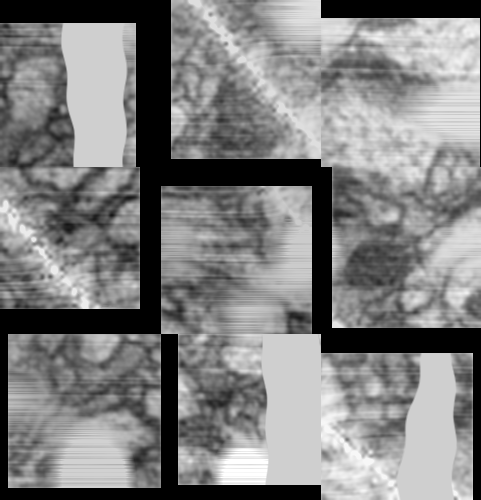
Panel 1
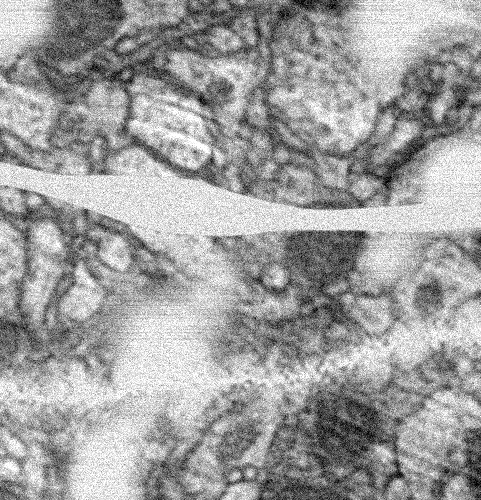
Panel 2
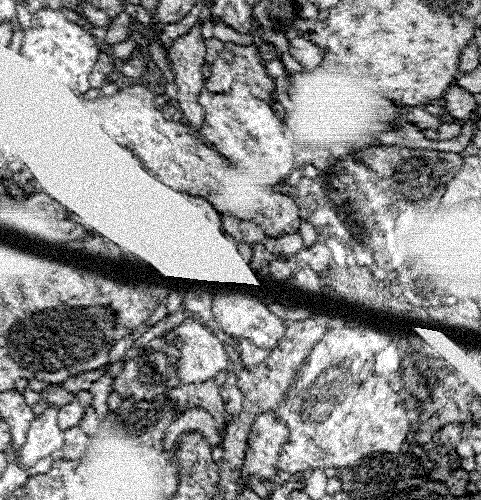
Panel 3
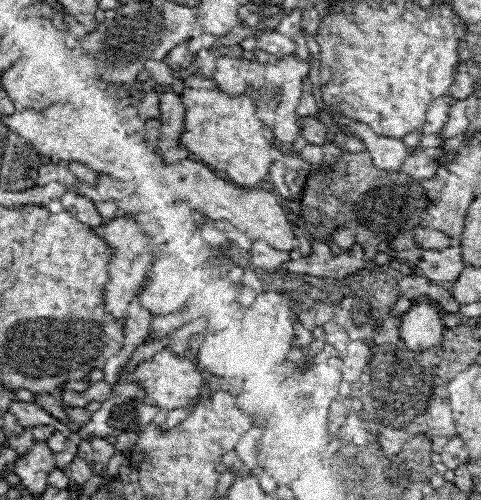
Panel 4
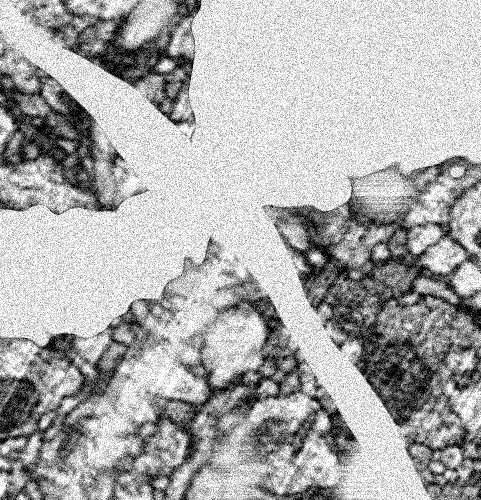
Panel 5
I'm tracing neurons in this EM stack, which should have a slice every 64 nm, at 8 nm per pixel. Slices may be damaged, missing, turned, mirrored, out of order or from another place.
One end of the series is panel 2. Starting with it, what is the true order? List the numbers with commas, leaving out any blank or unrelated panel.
2, 4, 1, 5, 3

